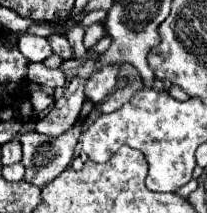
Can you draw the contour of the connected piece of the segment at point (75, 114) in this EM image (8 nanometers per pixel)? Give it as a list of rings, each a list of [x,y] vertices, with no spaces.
[[[91,55],[91,59],[79,67],[77,77],[67,85],[65,95],[57,99],[53,109],[35,123],[37,133],[47,135],[49,139],[55,139],[63,135],[79,119],[79,111],[83,107],[83,85],[87,77],[93,73],[95,63],[97,63],[97,55]]]

